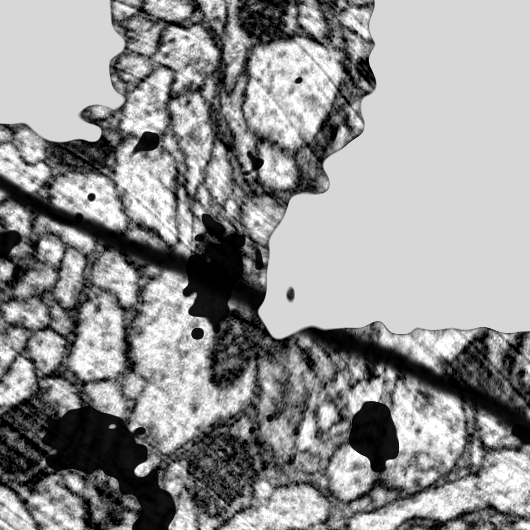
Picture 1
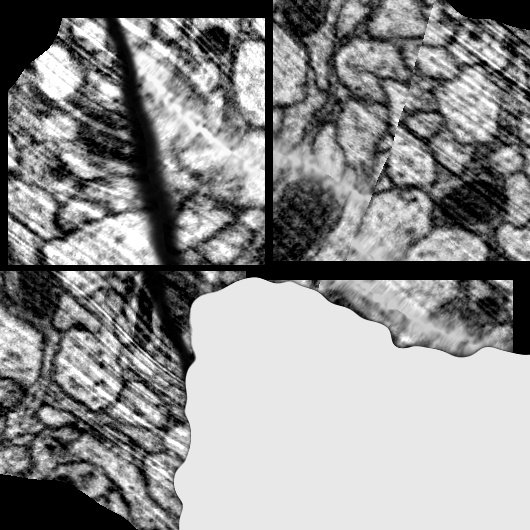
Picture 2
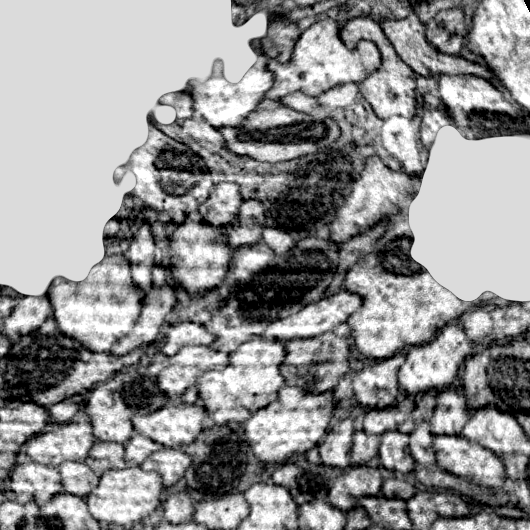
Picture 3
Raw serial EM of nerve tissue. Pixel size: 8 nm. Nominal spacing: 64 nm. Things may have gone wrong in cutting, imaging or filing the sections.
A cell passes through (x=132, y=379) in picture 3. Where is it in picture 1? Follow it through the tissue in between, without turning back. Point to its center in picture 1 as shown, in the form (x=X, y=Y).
(x=188, y=48)

